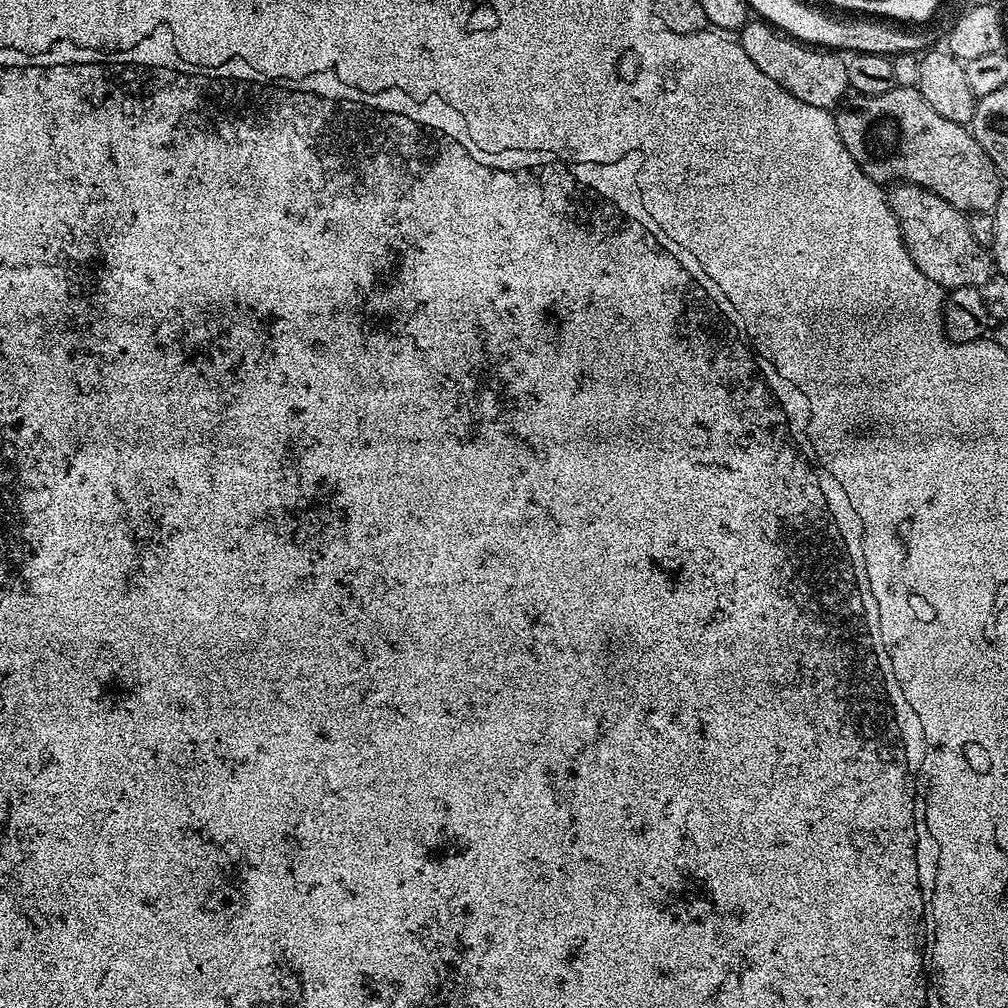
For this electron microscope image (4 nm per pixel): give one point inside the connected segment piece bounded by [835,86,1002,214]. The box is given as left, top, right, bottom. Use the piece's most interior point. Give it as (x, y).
(897, 136)

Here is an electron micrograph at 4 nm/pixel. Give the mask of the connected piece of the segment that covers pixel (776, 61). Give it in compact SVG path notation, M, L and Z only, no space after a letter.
M759 18L753 19L740 29L738 43L742 50L746 50L750 62L754 62L754 66L758 66L758 70L762 70L766 78L774 78L774 82L778 82L782 90L794 94L798 102L832 110L849 95L846 60L835 51L821 50L799 40L793 40Z

